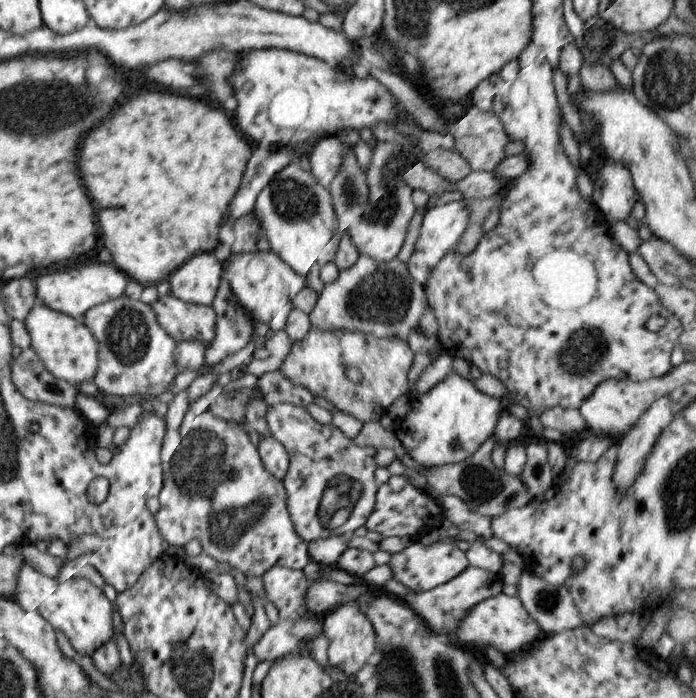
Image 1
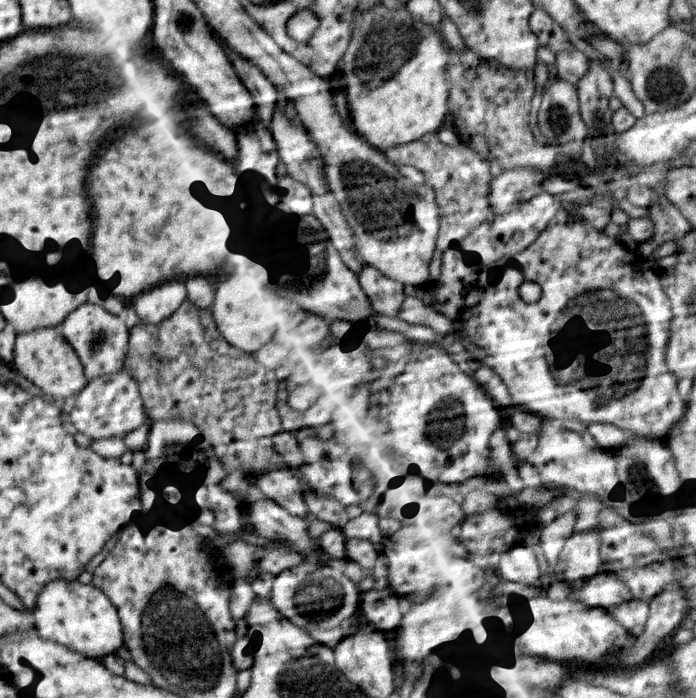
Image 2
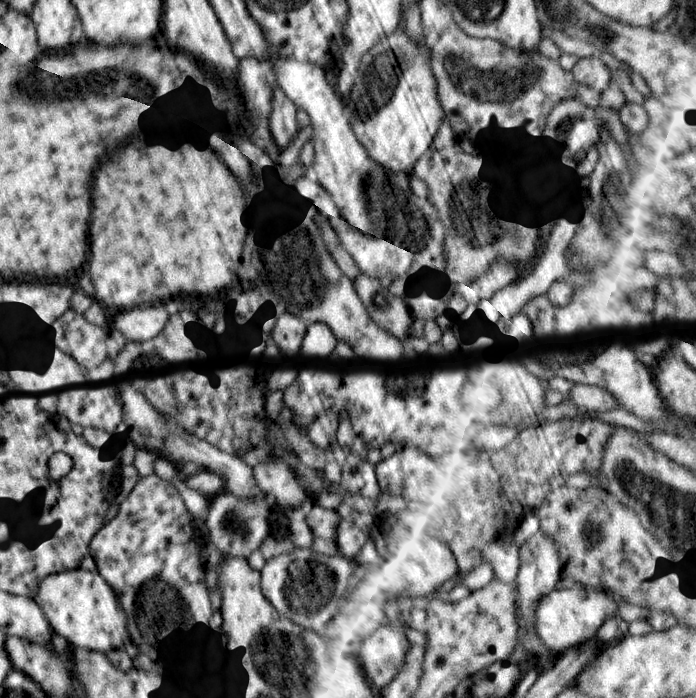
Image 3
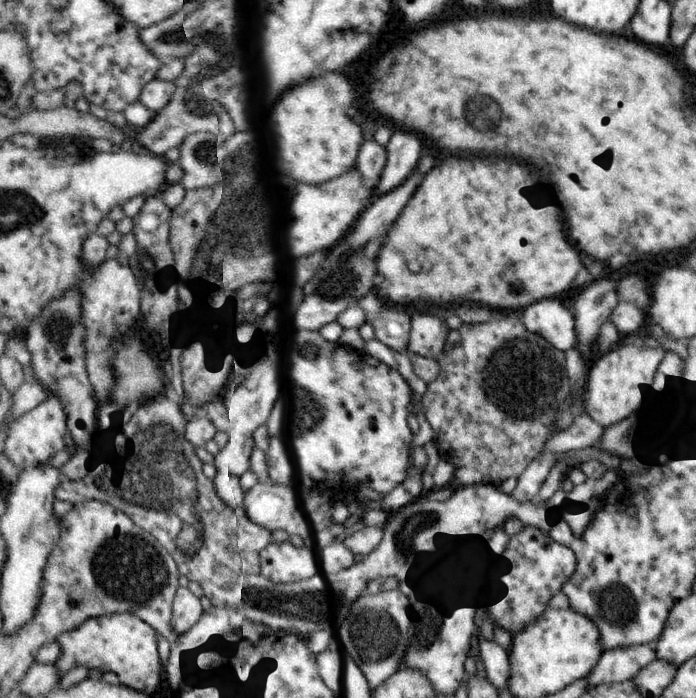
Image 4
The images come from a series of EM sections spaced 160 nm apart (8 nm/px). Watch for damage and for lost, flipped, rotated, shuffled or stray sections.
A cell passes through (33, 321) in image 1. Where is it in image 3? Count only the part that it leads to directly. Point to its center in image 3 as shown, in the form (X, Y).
(49, 380)

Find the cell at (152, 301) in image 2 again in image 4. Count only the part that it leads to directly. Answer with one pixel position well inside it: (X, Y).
(550, 319)

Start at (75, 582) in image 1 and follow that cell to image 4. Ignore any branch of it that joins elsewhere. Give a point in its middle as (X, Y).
(563, 646)

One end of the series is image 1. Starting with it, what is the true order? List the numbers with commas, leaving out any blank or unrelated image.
1, 2, 3, 4

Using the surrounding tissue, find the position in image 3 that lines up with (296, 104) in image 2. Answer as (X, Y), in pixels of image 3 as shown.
(313, 105)

